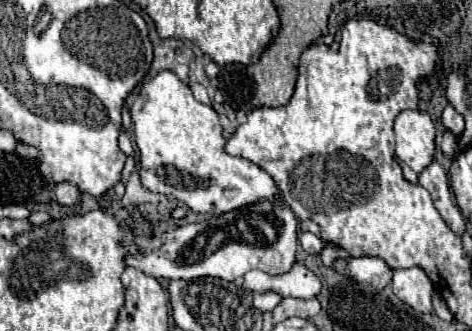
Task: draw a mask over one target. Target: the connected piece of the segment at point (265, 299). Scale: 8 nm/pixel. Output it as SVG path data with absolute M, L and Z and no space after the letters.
M268 290L268 292L254 292L254 306L260 310L260 312L268 312L268 310L274 310L278 304L280 304L280 294Z

